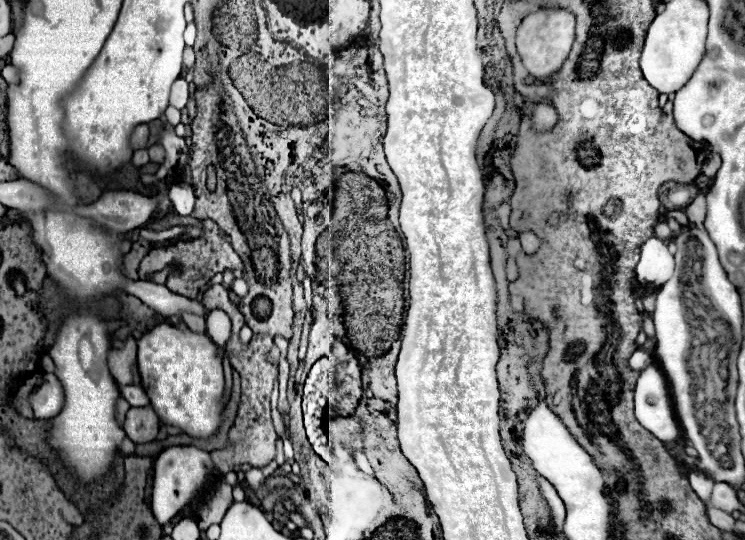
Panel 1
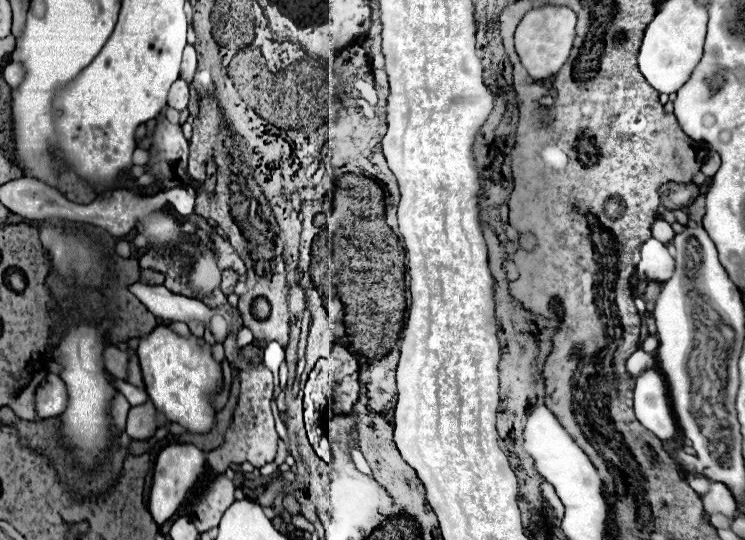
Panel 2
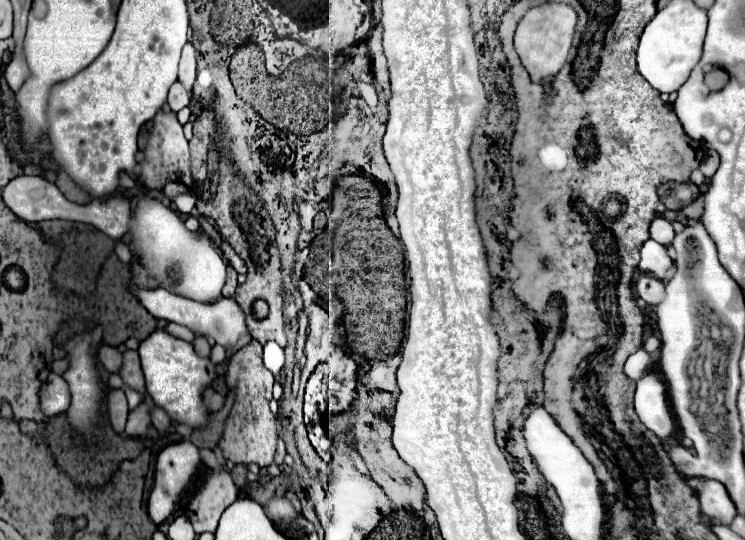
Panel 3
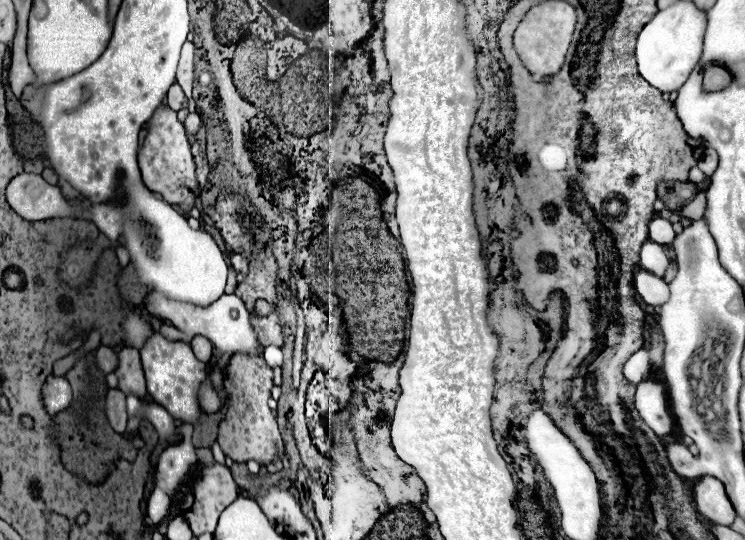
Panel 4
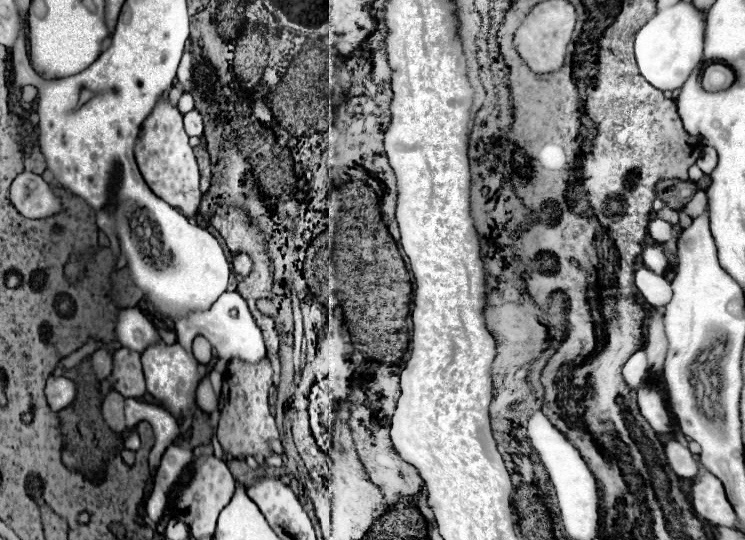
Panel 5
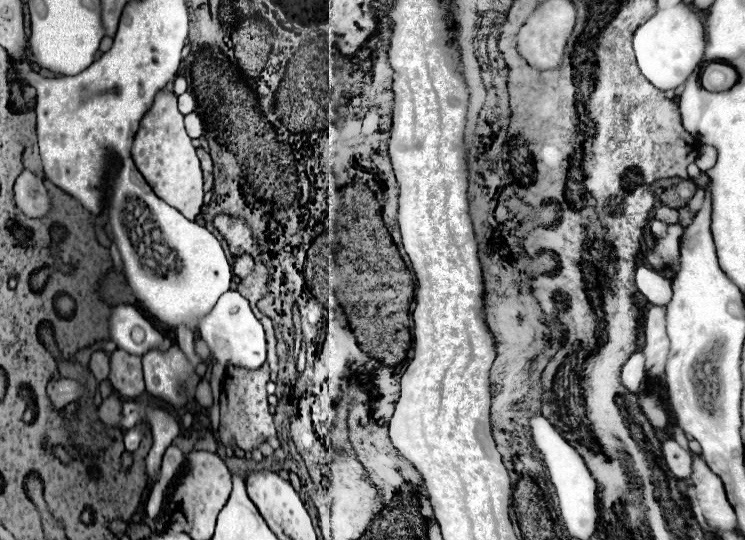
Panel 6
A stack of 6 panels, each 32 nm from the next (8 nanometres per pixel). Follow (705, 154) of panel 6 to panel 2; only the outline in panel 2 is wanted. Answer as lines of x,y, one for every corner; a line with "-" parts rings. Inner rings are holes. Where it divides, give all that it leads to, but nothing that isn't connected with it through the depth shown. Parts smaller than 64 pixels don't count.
710,151
707,155
706,162
702,164
702,174
704,176
714,176
721,165
721,158
715,151
-
714,154
714,156
712,156

